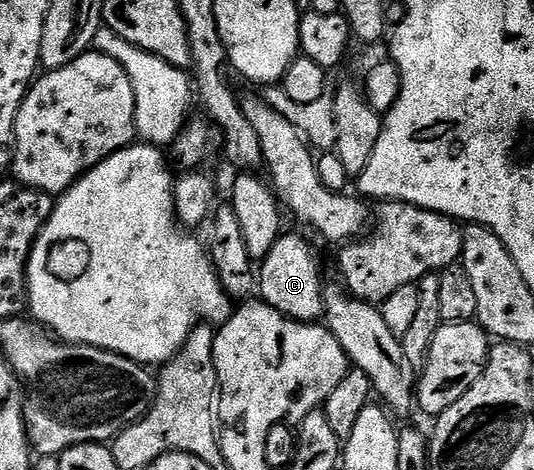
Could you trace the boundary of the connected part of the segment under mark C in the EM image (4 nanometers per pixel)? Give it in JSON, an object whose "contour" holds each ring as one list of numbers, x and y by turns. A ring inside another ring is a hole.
{"contour":[[284,234,273,244,272,250,259,265,256,284,261,301,290,320,315,323,323,317,324,283,320,280,316,258,309,244,294,234]]}

